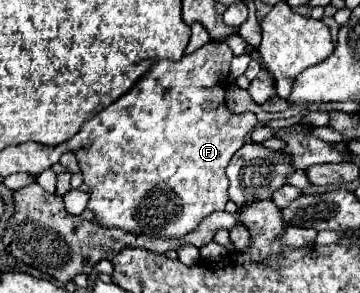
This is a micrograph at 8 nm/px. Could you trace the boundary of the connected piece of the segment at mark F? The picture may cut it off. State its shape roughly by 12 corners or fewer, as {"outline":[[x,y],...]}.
{"outline":[[227,44],[159,60],[65,142],[97,224],[177,238],[258,122]]}

